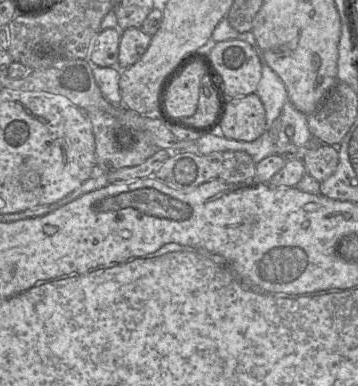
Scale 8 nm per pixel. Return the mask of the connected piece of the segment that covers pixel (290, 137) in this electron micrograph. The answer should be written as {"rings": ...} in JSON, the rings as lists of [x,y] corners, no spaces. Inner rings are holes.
{"rings":[[[226,18],[221,20],[218,25],[215,27],[213,33],[212,33],[212,43],[218,43],[226,40],[242,40],[244,42],[247,42],[255,51],[257,54],[257,57],[260,61],[261,68],[262,68],[262,74],[261,79],[258,83],[256,94],[260,98],[265,112],[266,112],[266,126],[265,131],[263,134],[258,137],[256,140],[251,142],[244,142],[244,141],[237,141],[233,139],[227,139],[224,136],[221,135],[221,130],[218,134],[207,134],[204,136],[199,136],[199,139],[197,141],[198,151],[202,155],[208,155],[214,152],[224,152],[224,151],[243,151],[248,153],[251,158],[253,159],[253,162],[255,164],[259,163],[262,159],[264,159],[267,156],[270,155],[277,155],[277,150],[280,147],[284,147],[285,145],[296,145],[296,146],[302,146],[305,144],[311,144],[313,142],[312,134],[308,128],[307,124],[307,115],[297,110],[294,105],[289,100],[286,88],[282,80],[279,78],[279,76],[268,66],[266,63],[266,60],[264,58],[263,52],[261,48],[259,47],[253,33],[251,31],[249,32],[238,32],[236,31],[228,22]]]}

